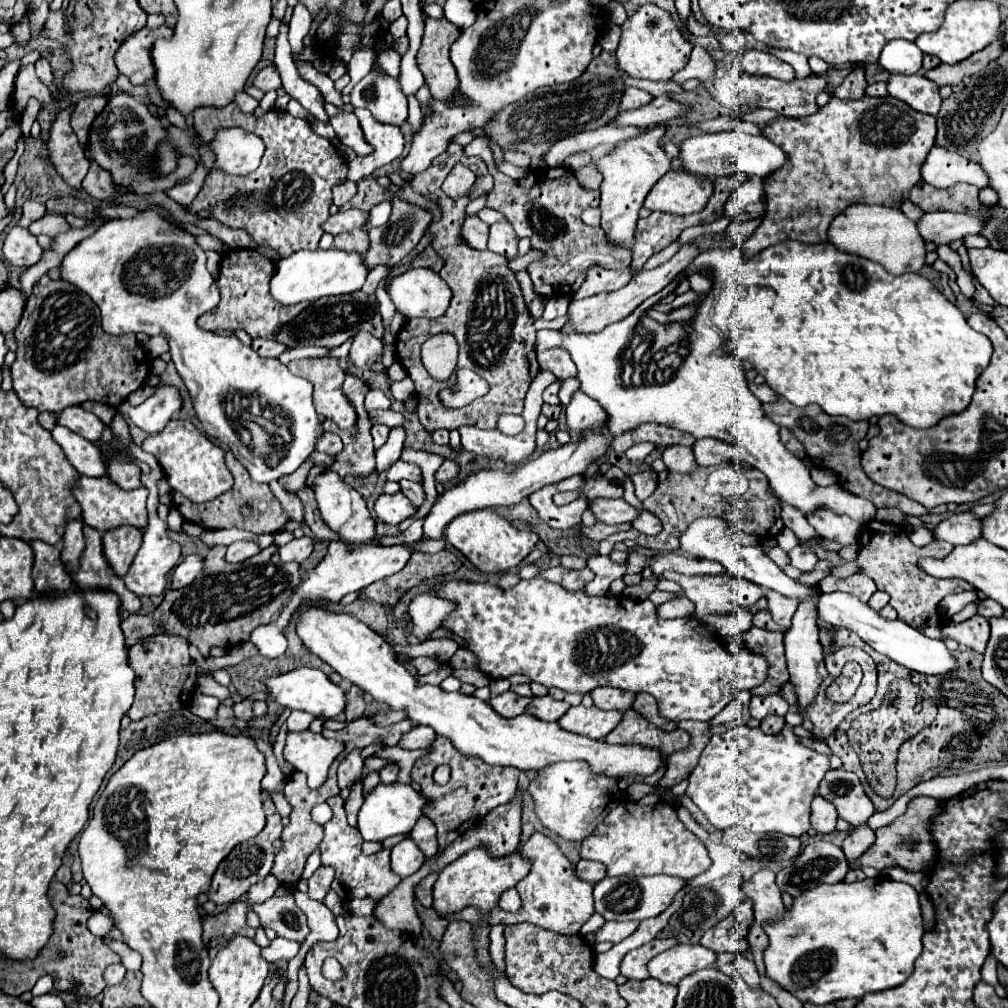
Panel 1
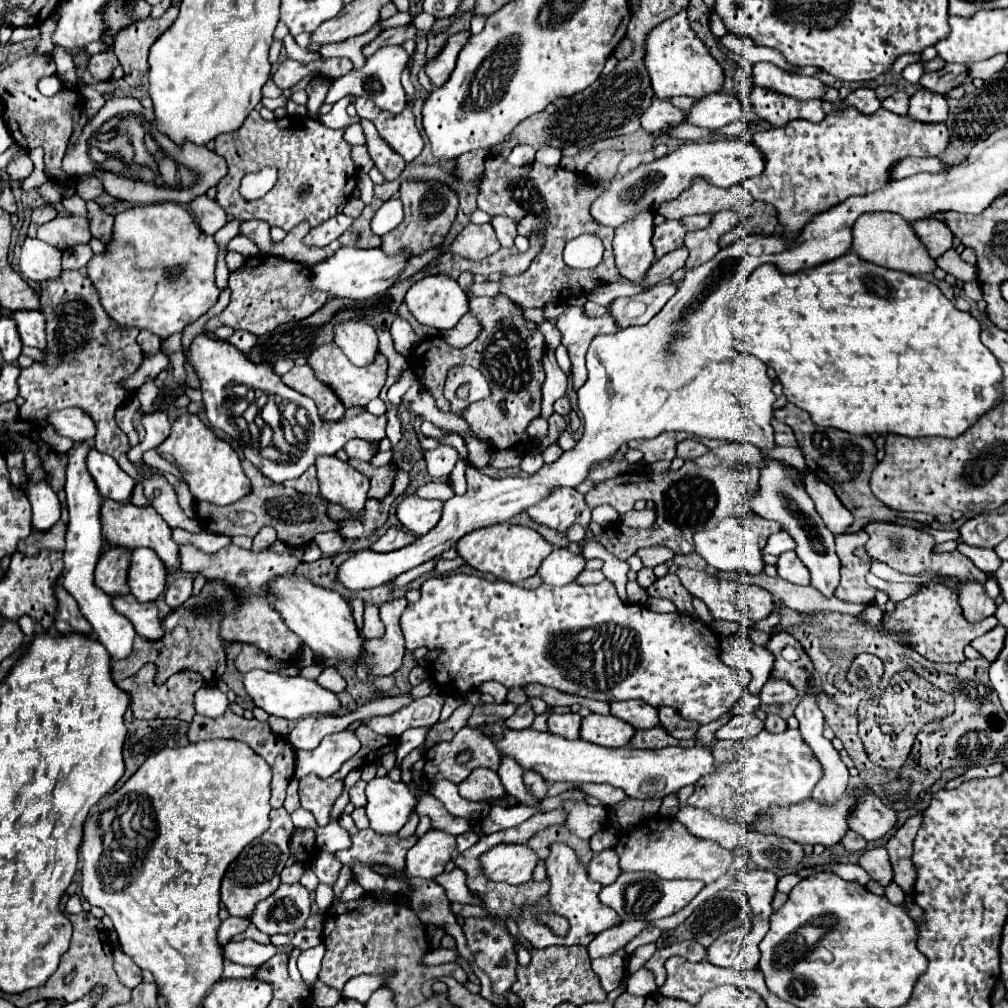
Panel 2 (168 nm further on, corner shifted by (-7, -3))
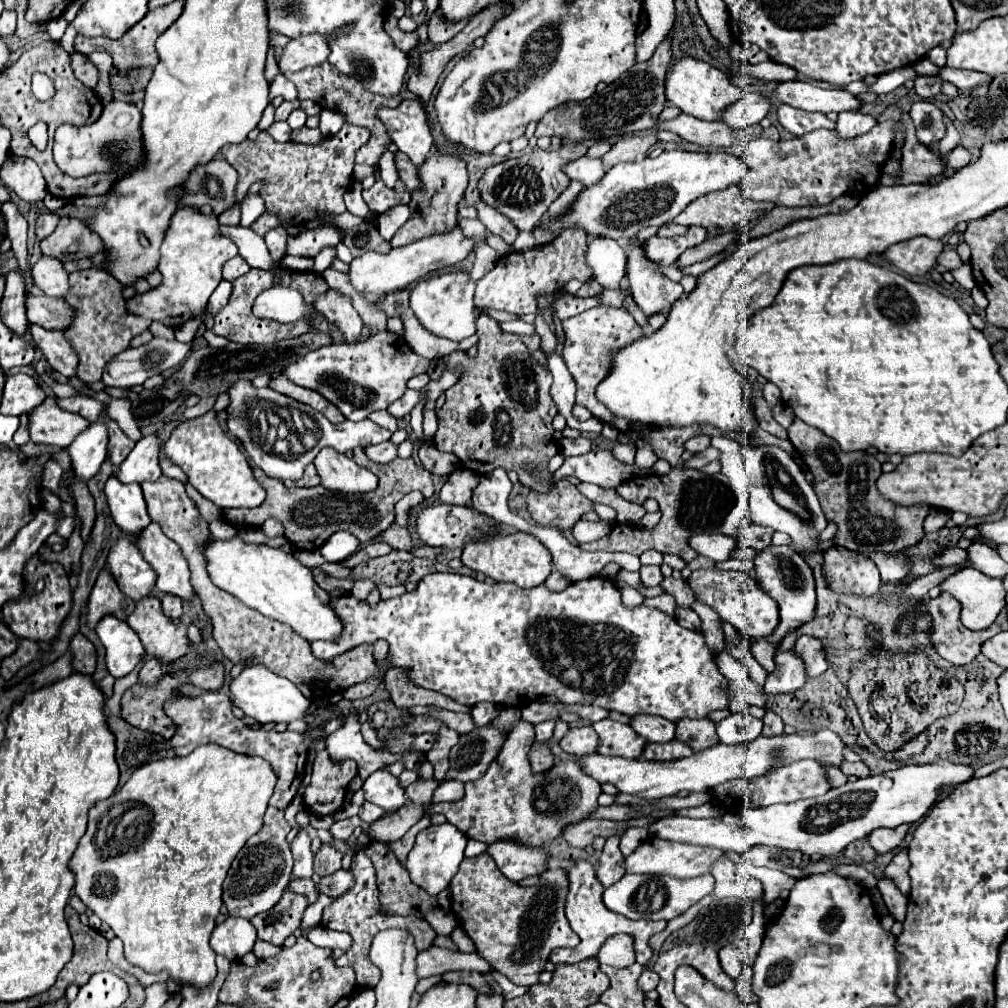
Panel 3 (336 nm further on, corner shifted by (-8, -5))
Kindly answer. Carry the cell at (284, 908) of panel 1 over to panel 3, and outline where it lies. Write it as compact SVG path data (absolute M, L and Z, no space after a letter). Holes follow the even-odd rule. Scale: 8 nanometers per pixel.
M284 892L280 904L276 904L270 912L262 912L254 916L250 922L258 930L258 938L270 942L274 946L282 946L284 940L300 928L302 914L308 906L304 896L294 896L294 892Z

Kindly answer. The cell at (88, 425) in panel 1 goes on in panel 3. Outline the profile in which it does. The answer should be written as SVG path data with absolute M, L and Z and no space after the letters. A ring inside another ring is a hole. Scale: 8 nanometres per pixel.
M44 382L46 400L34 412L28 414L28 432L34 444L54 444L54 446L70 446L74 436L88 428L88 420L82 416L74 416L72 412L62 410L56 404L56 394Z

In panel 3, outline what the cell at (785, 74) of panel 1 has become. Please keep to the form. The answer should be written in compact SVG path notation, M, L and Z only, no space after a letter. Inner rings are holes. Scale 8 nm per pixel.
M792 80L782 82L776 88L776 98L782 104L790 104L794 108L806 110L806 112L844 112L844 110L860 110L862 102L840 88L816 88L808 82Z

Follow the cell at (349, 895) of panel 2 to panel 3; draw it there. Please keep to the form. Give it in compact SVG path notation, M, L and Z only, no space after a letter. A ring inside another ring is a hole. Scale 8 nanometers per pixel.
M320 894L318 902L306 908L306 912L304 912L304 916L302 916L302 924L300 924L300 930L308 930L308 928L314 928L314 926L320 922L322 910L324 910L328 904L332 904L332 902L334 902L334 900L330 900L330 896L322 896L322 894Z

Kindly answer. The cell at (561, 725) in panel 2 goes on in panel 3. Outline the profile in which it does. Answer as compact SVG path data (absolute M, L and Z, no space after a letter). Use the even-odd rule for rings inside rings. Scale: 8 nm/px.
M584 726L584 728L570 728L570 732L560 742L560 748L574 756L590 756L598 752L598 744L600 738L594 732L594 728Z

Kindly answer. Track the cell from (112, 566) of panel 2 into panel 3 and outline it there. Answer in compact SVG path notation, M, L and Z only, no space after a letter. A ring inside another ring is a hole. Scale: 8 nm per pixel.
M104 568L98 574L98 580L88 598L88 628L96 628L96 624L104 616L116 616L118 620L126 620L136 608L136 602L120 592L118 584L112 580L110 572Z

